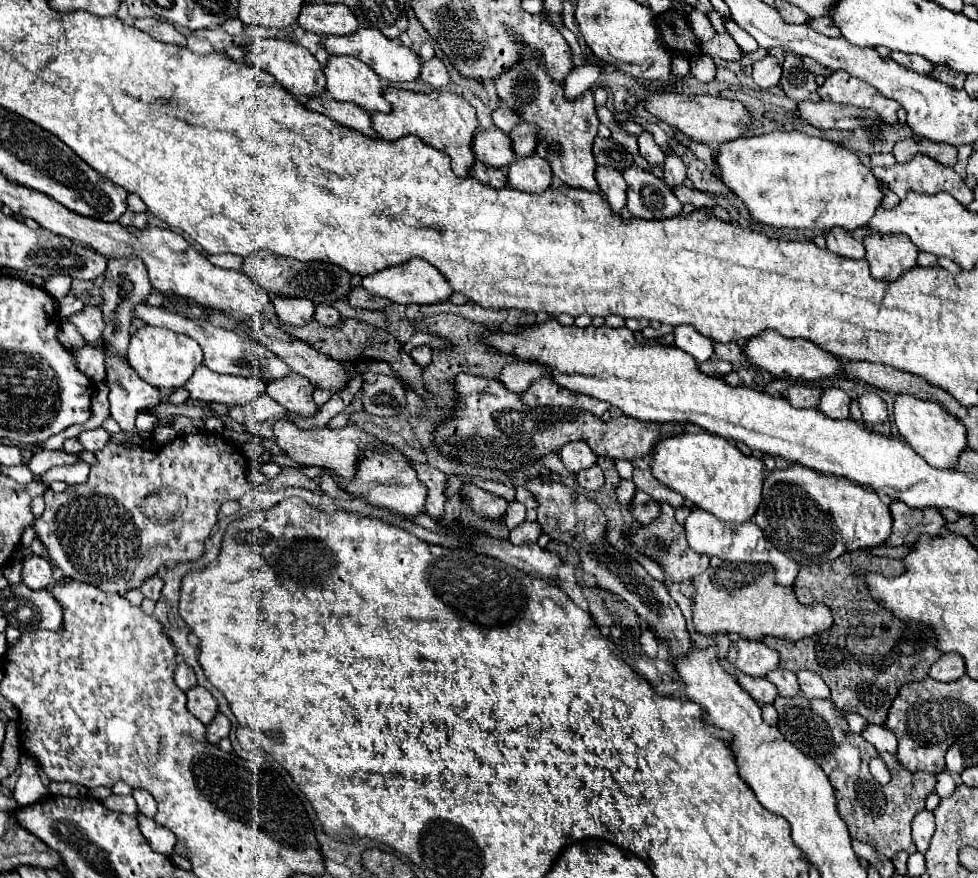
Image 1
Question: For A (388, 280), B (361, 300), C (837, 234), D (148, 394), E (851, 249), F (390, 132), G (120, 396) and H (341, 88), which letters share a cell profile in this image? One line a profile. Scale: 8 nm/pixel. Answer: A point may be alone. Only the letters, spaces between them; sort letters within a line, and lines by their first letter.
A
B
C E
D G
F
H

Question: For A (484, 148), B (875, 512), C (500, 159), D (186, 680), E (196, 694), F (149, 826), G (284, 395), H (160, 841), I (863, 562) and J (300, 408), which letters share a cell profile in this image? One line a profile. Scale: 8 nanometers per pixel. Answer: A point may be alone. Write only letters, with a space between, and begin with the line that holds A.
A C
B
D
E
F H
G J
I

